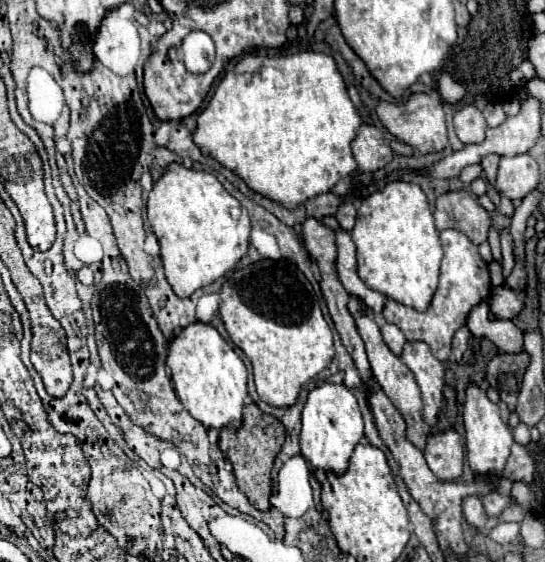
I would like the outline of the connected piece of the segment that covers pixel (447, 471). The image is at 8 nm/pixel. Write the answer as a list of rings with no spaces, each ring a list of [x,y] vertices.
[[[455,429],[431,433],[423,455],[437,479],[453,481],[463,471],[463,437]]]

